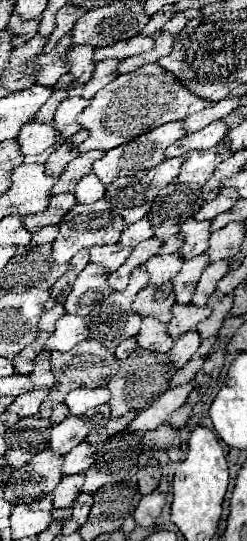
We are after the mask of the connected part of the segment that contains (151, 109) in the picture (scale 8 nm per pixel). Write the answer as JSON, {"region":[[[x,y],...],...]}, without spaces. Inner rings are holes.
{"region":[[[156,63],[144,65],[136,71],[118,75],[114,81],[104,85],[104,89],[100,89],[92,97],[90,105],[76,119],[78,125],[88,131],[88,139],[78,145],[78,151],[84,153],[84,151],[92,151],[92,149],[98,149],[98,151],[114,149],[122,143],[132,141],[134,137],[138,137],[146,131],[152,131],[164,123],[180,121],[186,115],[198,113],[210,105],[212,105],[210,101],[204,101],[204,99],[192,95],[188,89],[184,89],[176,81],[176,77],[162,71]]]}

